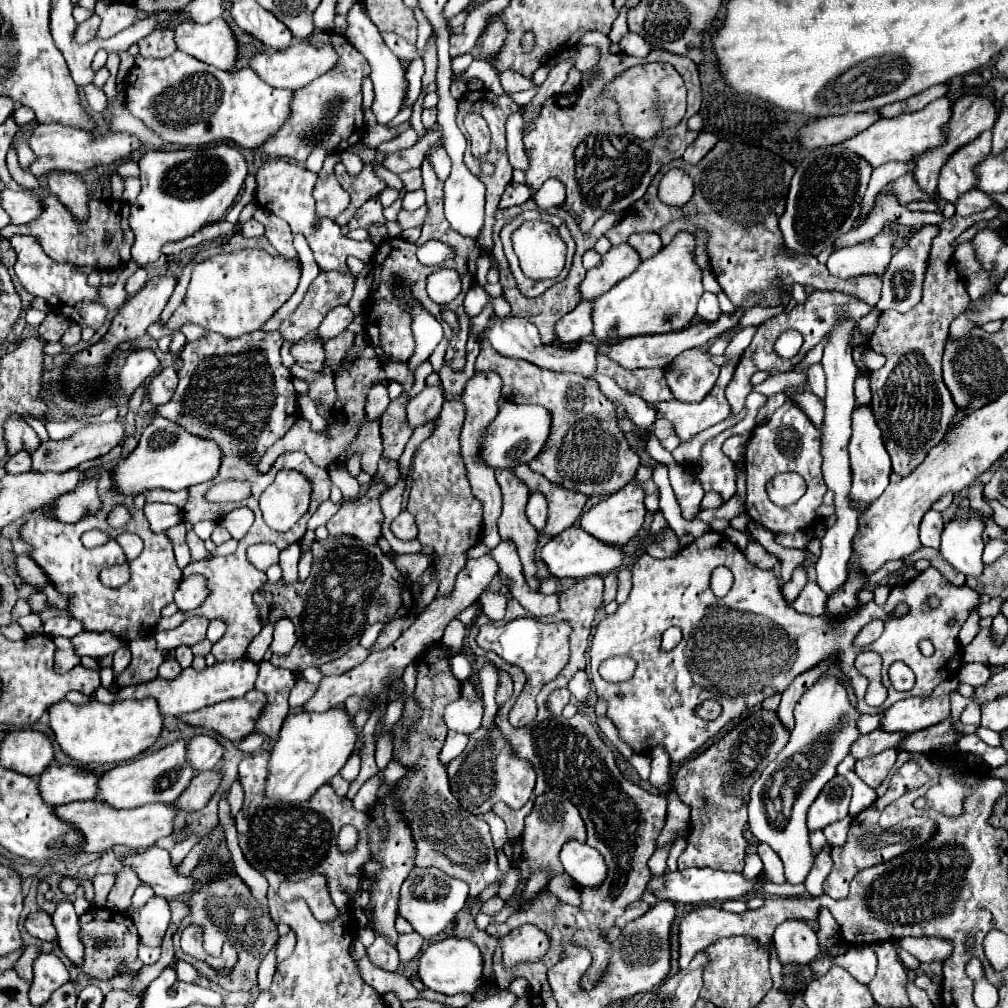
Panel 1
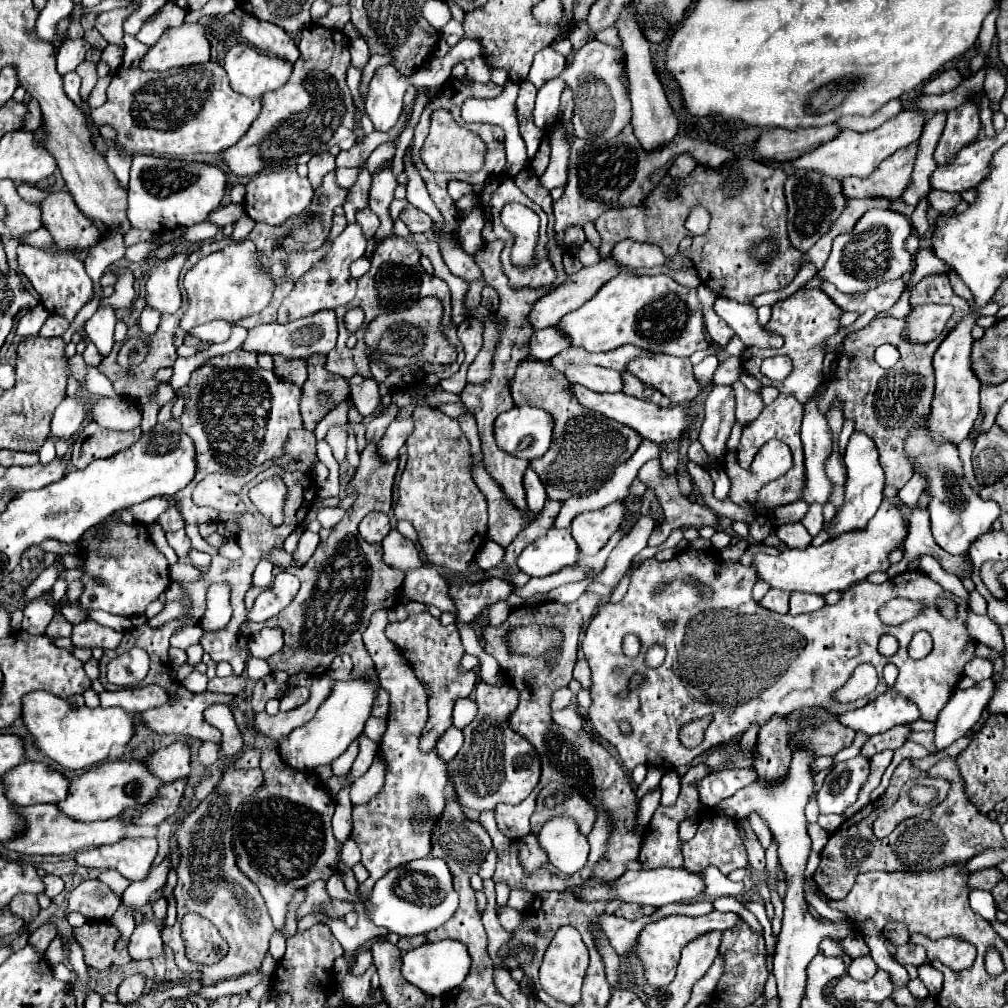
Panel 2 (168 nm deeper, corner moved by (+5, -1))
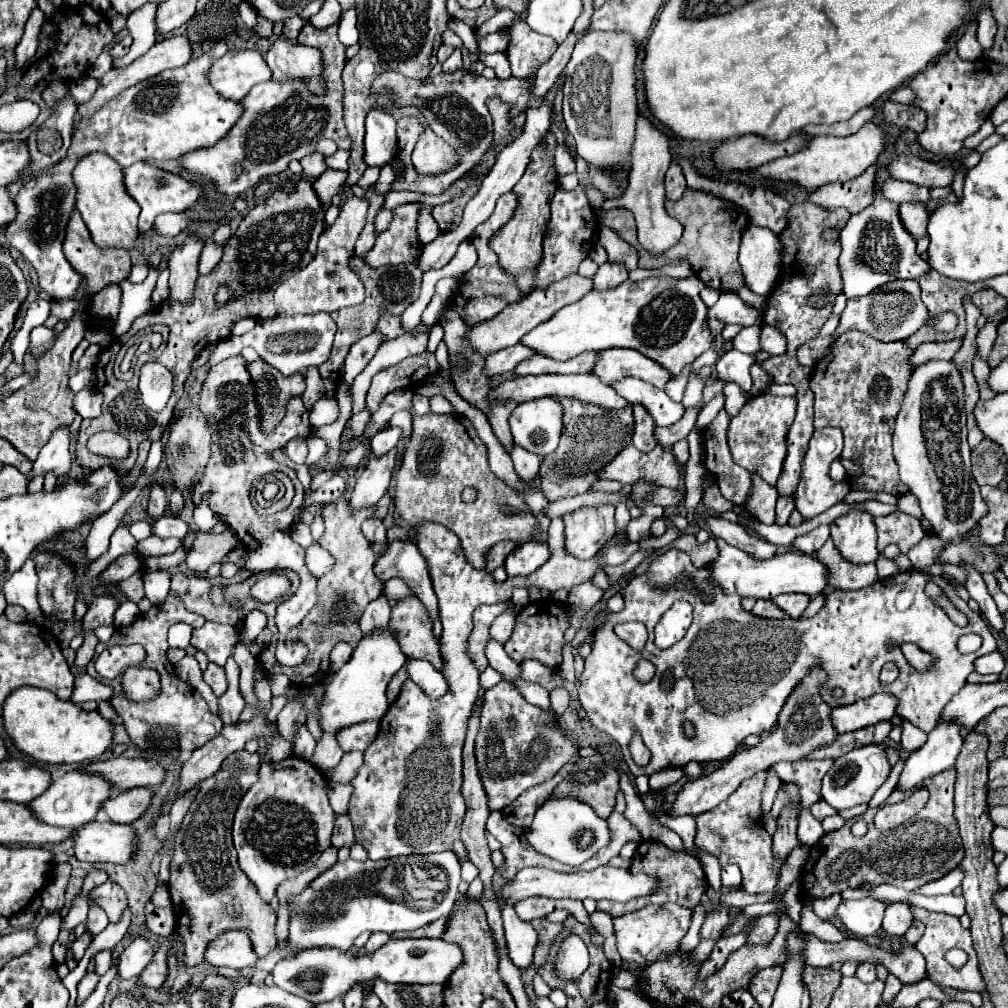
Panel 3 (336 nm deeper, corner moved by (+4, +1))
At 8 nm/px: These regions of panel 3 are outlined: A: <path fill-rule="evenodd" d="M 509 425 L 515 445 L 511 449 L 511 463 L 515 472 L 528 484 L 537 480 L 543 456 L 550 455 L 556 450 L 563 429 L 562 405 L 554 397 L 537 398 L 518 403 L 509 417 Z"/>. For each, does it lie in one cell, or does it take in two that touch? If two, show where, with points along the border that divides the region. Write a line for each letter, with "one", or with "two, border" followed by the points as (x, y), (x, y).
A: two, border (515, 445), (517, 444), (542, 457)

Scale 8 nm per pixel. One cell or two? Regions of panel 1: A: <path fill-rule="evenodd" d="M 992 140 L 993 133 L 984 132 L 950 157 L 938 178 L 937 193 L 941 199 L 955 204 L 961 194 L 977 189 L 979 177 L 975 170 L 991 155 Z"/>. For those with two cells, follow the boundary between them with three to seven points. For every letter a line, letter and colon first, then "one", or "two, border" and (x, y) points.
A: one

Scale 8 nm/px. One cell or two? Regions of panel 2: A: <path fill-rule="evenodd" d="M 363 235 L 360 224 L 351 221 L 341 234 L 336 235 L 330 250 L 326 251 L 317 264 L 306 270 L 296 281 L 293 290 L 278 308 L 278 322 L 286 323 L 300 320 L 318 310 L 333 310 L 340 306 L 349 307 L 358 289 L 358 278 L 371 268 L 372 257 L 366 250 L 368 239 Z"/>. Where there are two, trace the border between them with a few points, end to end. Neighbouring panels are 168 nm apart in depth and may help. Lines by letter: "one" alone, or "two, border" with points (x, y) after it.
A: two, border (367, 252), (358, 257), (349, 266), (350, 273), (357, 279)

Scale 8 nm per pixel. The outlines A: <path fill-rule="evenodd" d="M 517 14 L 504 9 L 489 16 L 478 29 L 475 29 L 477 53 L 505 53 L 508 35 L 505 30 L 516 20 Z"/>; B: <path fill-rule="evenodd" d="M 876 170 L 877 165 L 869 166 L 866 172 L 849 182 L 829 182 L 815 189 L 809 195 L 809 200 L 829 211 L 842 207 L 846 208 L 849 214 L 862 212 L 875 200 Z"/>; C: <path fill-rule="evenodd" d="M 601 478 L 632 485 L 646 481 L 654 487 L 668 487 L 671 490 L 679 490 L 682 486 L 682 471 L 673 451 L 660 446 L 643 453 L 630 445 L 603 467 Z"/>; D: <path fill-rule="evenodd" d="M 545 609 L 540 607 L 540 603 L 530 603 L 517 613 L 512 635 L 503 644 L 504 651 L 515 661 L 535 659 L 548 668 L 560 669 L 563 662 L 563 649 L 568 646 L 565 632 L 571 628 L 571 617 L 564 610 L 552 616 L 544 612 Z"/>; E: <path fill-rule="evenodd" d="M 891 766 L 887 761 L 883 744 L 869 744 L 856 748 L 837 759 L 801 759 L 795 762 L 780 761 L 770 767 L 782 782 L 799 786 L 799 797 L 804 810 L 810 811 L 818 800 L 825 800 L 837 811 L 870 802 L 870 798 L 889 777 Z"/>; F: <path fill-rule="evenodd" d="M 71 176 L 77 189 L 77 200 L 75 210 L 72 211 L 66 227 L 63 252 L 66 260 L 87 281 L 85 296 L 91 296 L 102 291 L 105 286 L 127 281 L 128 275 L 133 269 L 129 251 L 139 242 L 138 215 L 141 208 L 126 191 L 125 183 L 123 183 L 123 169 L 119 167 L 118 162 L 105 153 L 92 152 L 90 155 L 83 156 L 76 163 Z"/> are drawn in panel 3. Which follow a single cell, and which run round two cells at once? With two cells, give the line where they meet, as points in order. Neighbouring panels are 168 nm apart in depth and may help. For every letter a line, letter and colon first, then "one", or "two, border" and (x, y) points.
A: two, border (504, 30), (490, 32), (476, 34)
B: one
C: one
D: one
E: two, border (833, 759), (833, 763), (820, 782), (821, 799)
F: two, border (75, 209), (87, 227), (90, 237), (99, 246), (104, 248), (116, 246), (128, 251)

